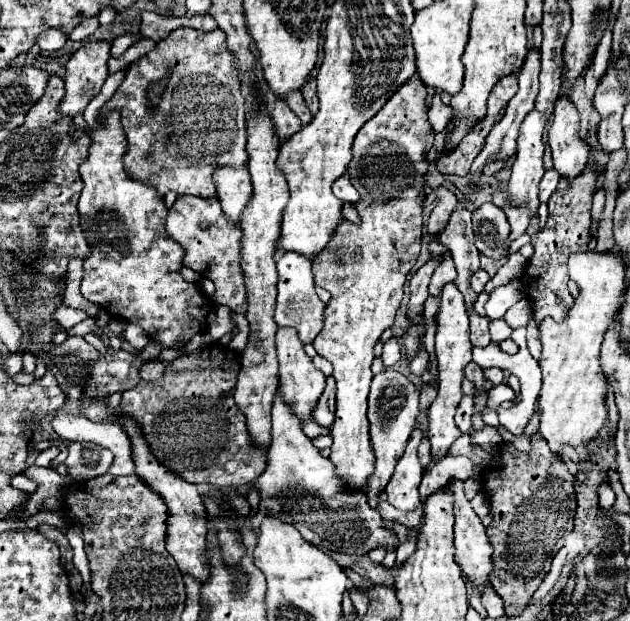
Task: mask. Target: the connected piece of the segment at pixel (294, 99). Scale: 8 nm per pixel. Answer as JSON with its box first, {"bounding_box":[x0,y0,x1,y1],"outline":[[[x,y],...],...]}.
{"bounding_box":[287,89,311,125],"outline":[[[297,89],[297,93],[289,93],[287,105],[299,115],[299,119],[301,119],[303,125],[311,123],[311,113],[309,113],[309,109],[307,109],[307,105],[305,105],[305,99],[303,99],[303,95],[301,95],[299,89]]]}

